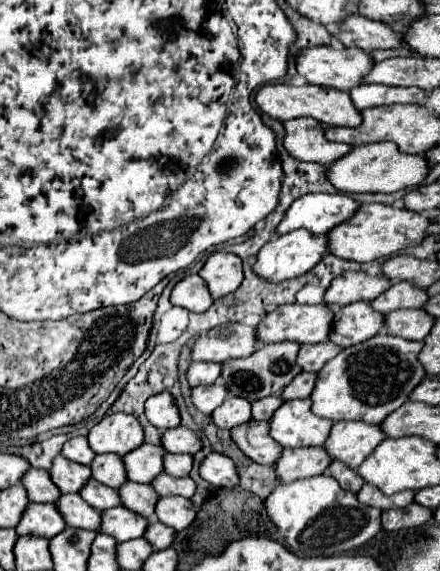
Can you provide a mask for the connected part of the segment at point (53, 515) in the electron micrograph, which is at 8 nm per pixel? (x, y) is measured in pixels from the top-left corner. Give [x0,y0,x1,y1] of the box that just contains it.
[16,503,66,539]

